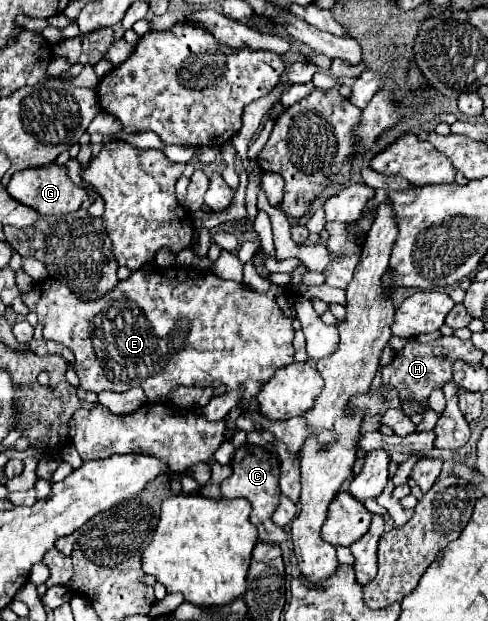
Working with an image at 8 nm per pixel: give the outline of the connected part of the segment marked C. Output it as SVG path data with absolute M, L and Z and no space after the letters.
M243 445L235 451L233 455L233 475L229 479L225 479L221 483L221 497L223 499L237 499L237 497L245 497L247 501L251 501L253 505L253 525L259 531L259 539L267 541L267 543L283 543L287 539L287 533L281 527L275 527L275 523L271 521L271 513L277 509L279 505L279 475L281 475L281 467L277 461L277 455L257 447L257 445Z

